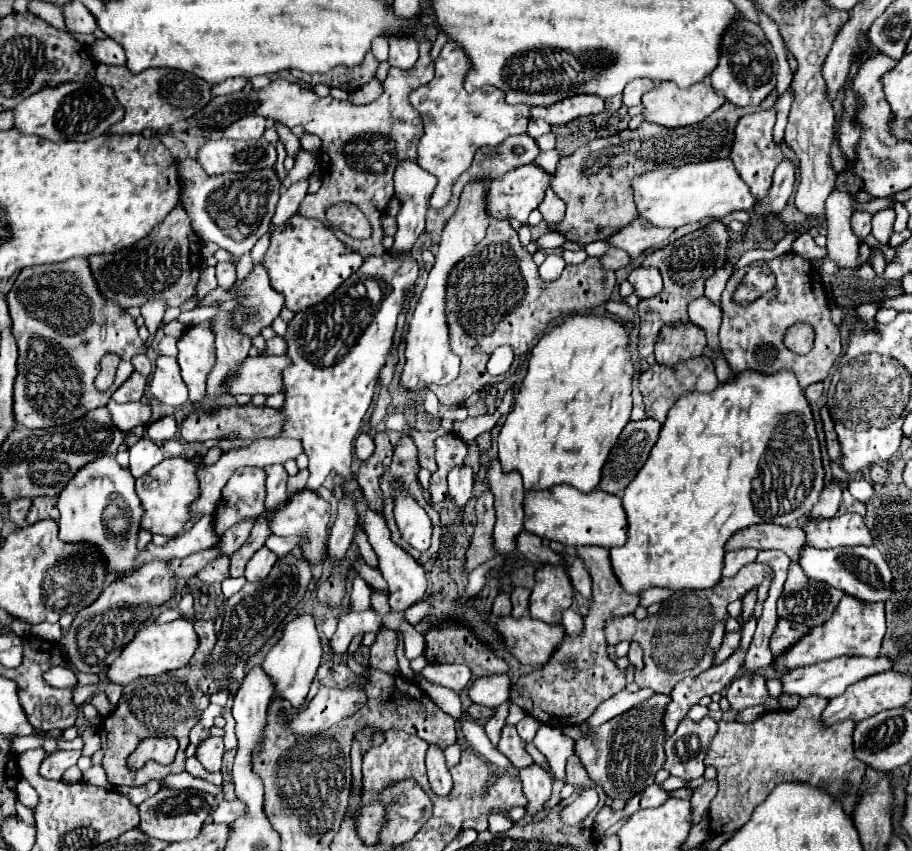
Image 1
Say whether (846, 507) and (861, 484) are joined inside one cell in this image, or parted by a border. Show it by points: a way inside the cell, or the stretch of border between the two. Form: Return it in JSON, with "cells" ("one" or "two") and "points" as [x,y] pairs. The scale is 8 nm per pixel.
{"cells":"two","points":[[848,489],[852,497],[855,497],[856,499],[858,499],[858,501],[861,501],[862,503],[866,504]]}

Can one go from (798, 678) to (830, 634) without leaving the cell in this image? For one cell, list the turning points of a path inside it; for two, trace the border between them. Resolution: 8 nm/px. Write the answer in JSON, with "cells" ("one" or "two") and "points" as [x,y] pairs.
{"cells":"two","points":[[788,671],[842,656],[862,655],[865,657],[878,657],[881,653]]}

